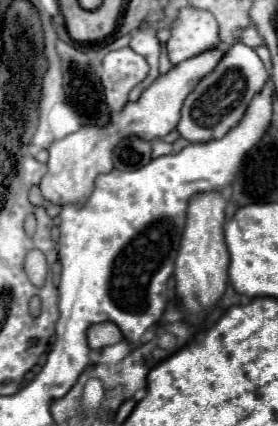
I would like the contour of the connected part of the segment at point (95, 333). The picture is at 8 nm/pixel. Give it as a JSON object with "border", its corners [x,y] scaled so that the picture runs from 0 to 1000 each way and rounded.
{"border":[[[349,758],[313,772],[313,805],[327,819],[371,819],[428,805],[435,796],[442,786],[414,758]]]}

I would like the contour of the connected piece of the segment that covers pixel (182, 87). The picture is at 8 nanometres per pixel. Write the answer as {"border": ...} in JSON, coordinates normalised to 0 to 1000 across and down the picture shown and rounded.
{"border":[[[759,110],[673,143],[637,148],[594,176],[565,181],[493,237],[464,237],[435,261],[399,265],[378,293],[299,293],[284,308],[198,331],[176,345],[176,378],[169,378],[169,411],[147,420],[147,453],[162,467],[241,481],[241,477],[299,477],[320,453],[335,448],[335,425],[356,406],[392,406],[406,397],[406,350],[478,317],[507,326],[572,326],[622,308],[651,279],[651,246],[673,232],[680,214],[709,204],[709,195],[781,157],[795,129],[809,129],[817,110]]]}

